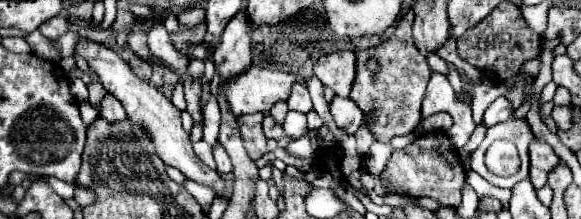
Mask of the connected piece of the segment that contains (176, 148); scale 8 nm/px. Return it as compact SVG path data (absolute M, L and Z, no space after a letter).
M80 38L76 42L76 48L74 48L76 54L80 54L86 62L88 62L88 68L100 78L102 86L106 88L106 92L114 94L120 104L124 106L124 110L128 112L128 118L132 124L138 124L140 128L146 128L146 134L150 136L150 140L154 140L154 148L158 152L158 156L162 156L164 164L170 164L174 168L178 168L186 178L192 178L200 184L208 184L216 190L218 196L224 194L224 180L218 176L216 170L208 168L204 162L200 162L192 150L192 144L190 144L190 138L186 134L186 130L182 128L182 122L180 122L180 110L172 106L172 102L154 86L150 86L148 82L140 80L130 64L120 58L112 48L104 46L104 44L98 44L98 42L92 42L92 40L86 40L86 38Z

